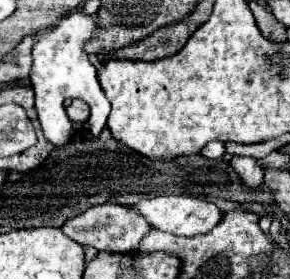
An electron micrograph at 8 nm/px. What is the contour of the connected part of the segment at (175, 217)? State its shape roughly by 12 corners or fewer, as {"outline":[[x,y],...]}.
{"outline":[[155,195],[131,207],[155,229],[195,237],[223,219],[215,203]]}

